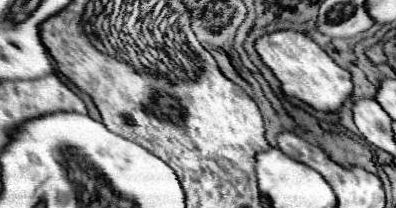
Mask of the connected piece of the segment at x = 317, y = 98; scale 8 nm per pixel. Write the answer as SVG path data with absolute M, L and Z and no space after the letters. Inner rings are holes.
M280 30L274 34L266 34L256 40L256 52L260 54L262 62L274 72L274 76L282 84L282 92L286 96L298 98L312 106L314 110L322 112L338 112L346 98L352 94L352 80L350 72L340 68L310 36L294 32L294 30Z

